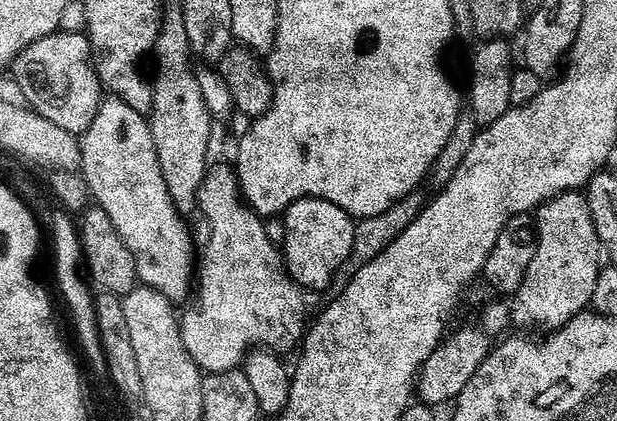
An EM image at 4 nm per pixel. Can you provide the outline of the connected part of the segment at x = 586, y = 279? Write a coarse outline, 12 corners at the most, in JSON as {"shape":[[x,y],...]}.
{"shape":[[587,196],[533,212],[514,326],[550,333],[591,307],[601,244]]}

